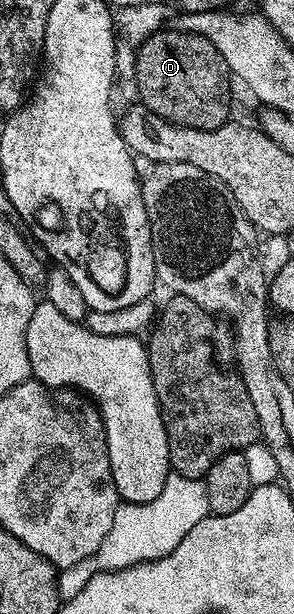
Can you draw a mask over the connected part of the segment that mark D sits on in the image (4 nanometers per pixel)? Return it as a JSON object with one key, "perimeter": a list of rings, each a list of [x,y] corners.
{"perimeter":[[[161,29],[136,50],[135,83],[141,106],[168,123],[192,129],[220,129],[231,118],[232,76],[215,45],[196,33]]]}

